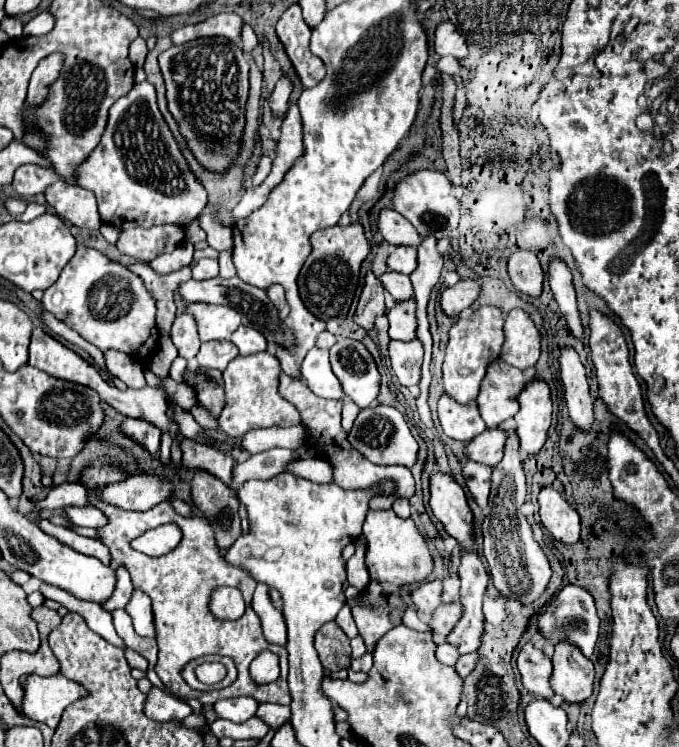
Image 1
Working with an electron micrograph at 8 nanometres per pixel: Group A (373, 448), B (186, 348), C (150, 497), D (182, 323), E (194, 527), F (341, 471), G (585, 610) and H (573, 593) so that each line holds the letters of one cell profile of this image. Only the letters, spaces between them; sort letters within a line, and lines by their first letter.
A
B D
C
E
F
G H

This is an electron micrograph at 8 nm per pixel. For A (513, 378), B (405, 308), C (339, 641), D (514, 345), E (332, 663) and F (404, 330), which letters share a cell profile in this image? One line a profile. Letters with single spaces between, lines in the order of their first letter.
A
B F
C E
D

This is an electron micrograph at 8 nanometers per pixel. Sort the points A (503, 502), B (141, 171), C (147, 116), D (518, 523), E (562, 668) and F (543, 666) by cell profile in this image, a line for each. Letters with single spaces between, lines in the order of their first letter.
A D
B C
E
F

